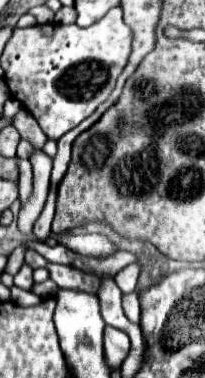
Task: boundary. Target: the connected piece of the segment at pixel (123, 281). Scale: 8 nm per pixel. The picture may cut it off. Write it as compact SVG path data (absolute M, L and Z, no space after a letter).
M131 263L131 265L127 265L125 269L122 269L117 273L117 275L114 276L114 280L123 294L128 294L135 291L139 271L141 271L141 267L139 267L137 263Z

